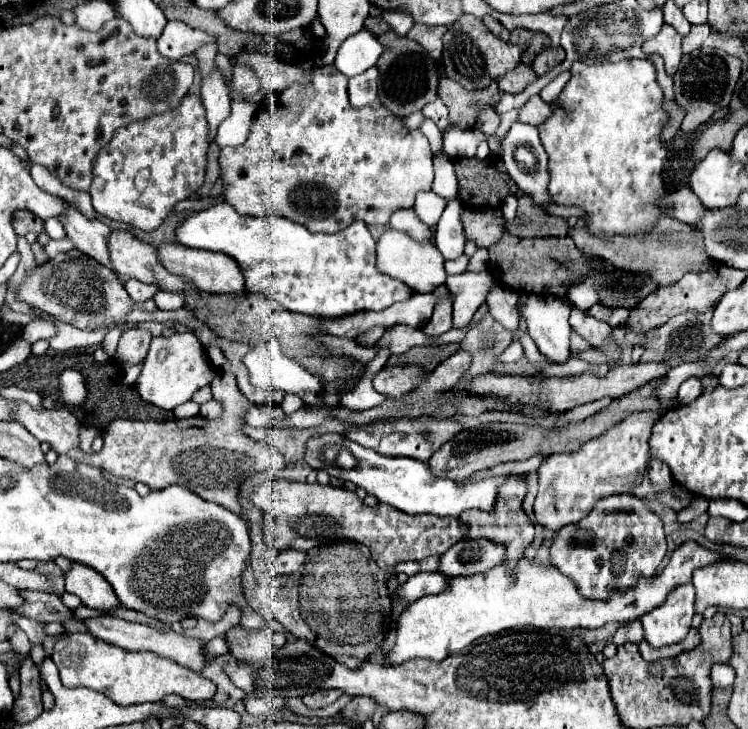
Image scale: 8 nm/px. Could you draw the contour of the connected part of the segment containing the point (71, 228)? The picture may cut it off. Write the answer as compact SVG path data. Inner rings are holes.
M62 199L62 203L68 205L68 207L64 207L64 213L58 215L56 219L64 225L72 245L78 251L84 251L86 255L94 257L96 261L102 261L102 265L110 267L108 249L106 249L106 237L110 235L112 229L106 223L102 223L100 219L88 219L70 201Z

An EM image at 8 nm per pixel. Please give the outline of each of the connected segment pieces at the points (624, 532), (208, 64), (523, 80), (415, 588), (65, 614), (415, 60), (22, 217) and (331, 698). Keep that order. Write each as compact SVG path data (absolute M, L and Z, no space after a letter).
M630 493L604 497L578 523L562 527L550 549L550 563L566 577L578 581L582 597L600 597L606 589L626 589L636 575L652 577L666 555L662 521Z
M206 43L206 45L202 45L202 47L196 49L194 55L200 59L200 71L202 71L202 75L206 75L214 67L214 55L216 53L218 53L216 51L216 43Z
M520 63L516 69L508 71L498 79L498 87L500 91L506 91L506 93L518 93L532 81L536 81L536 73L528 65Z
M432 571L432 573L418 573L408 579L406 585L400 585L400 599L402 603L412 603L424 595L438 595L450 587L450 575Z
M24 589L18 593L22 593L20 597L24 599L24 603L12 611L22 617L28 617L40 623L52 623L52 621L64 623L66 619L74 617L74 611L66 609L66 605L58 595L42 593L42 591L24 591Z
M386 31L378 37L382 45L386 45L386 53L378 61L380 69L380 101L386 109L390 109L398 117L406 117L414 111L420 111L424 105L438 99L438 67L436 61L408 37L400 37L394 31Z
M22 209L22 211L14 213L14 229L18 235L26 235L30 231L34 231L38 235L38 233L44 233L44 221L40 217L36 217L34 213Z
M322 689L322 691L316 691L316 693L310 693L310 695L302 697L302 701L308 707L312 707L312 709L320 709L320 707L332 705L340 697L342 697L342 691L340 689Z

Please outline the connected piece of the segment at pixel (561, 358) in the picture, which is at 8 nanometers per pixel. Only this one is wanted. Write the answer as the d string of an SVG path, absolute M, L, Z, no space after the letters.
M530 295L522 307L522 315L528 323L528 333L538 345L538 349L558 365L570 359L570 333L568 323L572 305L566 299L546 299L540 295Z

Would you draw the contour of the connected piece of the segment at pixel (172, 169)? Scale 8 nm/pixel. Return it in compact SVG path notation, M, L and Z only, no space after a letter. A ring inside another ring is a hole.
M186 95L174 111L148 117L146 121L132 121L118 129L110 145L94 161L94 181L88 191L94 209L108 219L144 231L156 229L174 205L196 193L204 181L208 149L204 115L200 97Z

